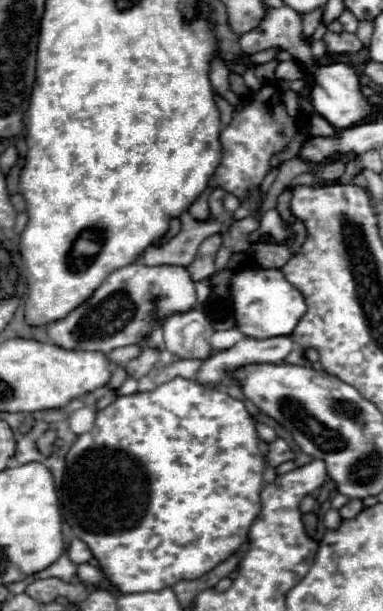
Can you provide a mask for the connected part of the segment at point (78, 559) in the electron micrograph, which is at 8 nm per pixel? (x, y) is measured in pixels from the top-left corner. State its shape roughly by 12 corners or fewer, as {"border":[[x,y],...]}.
{"border":[[72,539],[68,557],[72,563],[88,563],[92,553],[86,543]]}

